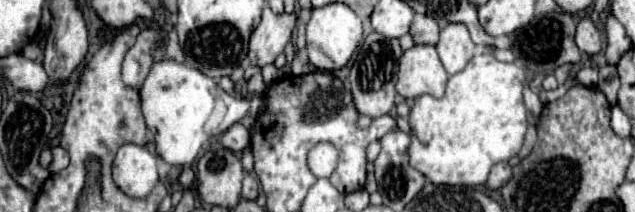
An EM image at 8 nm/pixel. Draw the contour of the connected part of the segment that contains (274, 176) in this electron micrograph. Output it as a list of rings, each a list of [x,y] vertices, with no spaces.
[[[310,72],[304,76],[288,74],[272,84],[254,74],[248,80],[248,90],[264,100],[264,110],[256,116],[252,126],[252,154],[256,176],[264,192],[308,192],[316,182],[308,168],[308,152],[320,142],[332,142],[338,150],[338,166],[332,172],[332,184],[350,194],[362,190],[366,184],[366,148],[370,142],[380,140],[384,134],[398,130],[396,118],[384,114],[374,118],[370,128],[358,128],[358,112],[352,94],[332,72]]]

